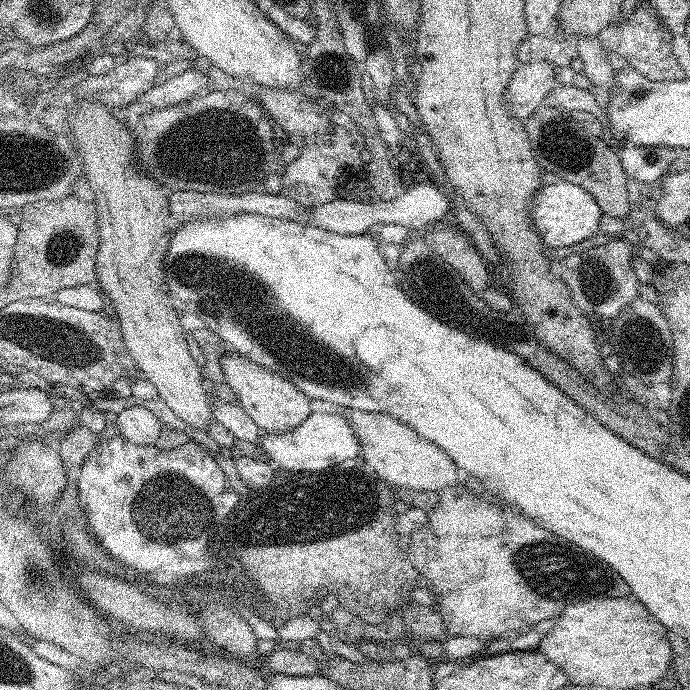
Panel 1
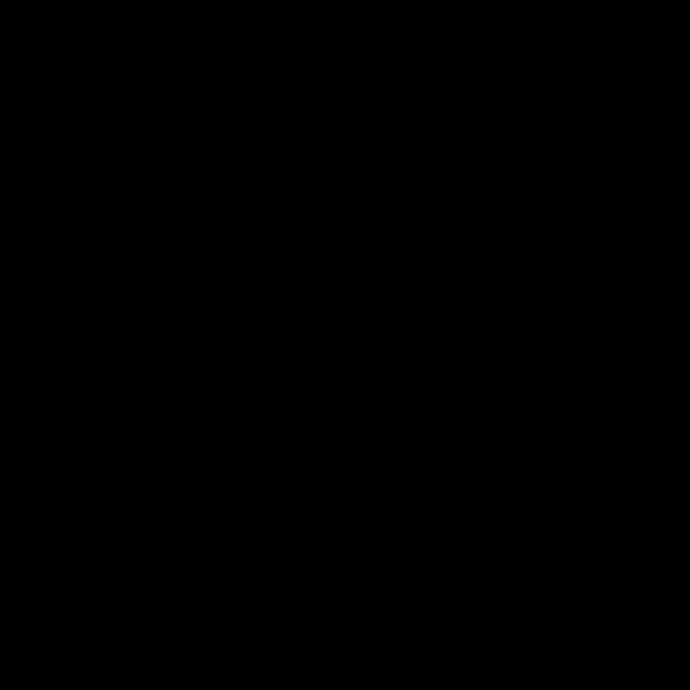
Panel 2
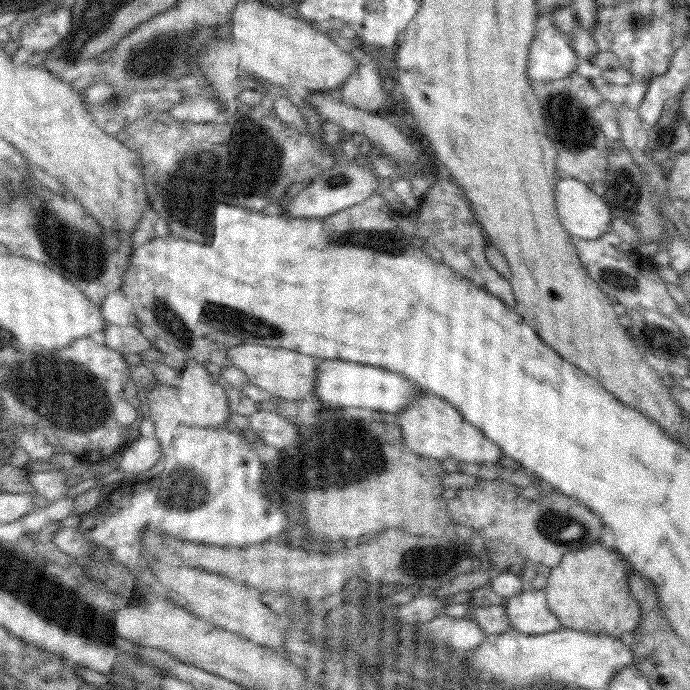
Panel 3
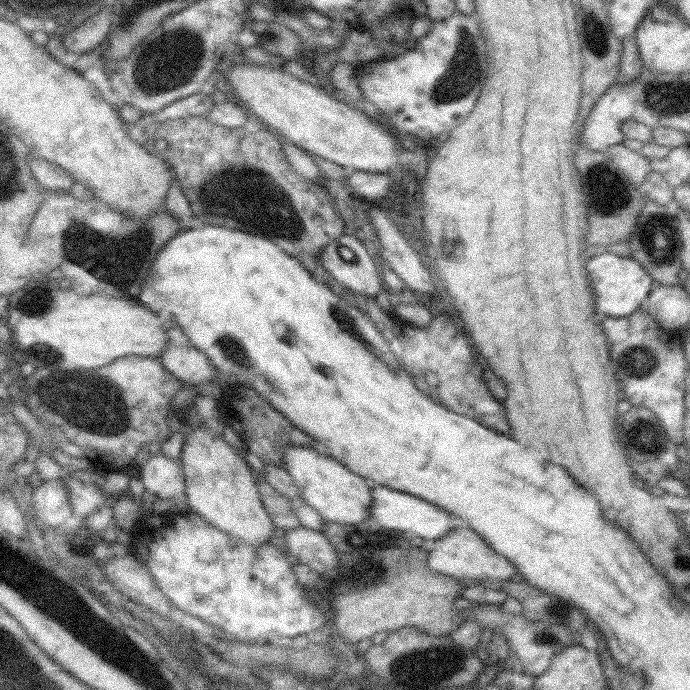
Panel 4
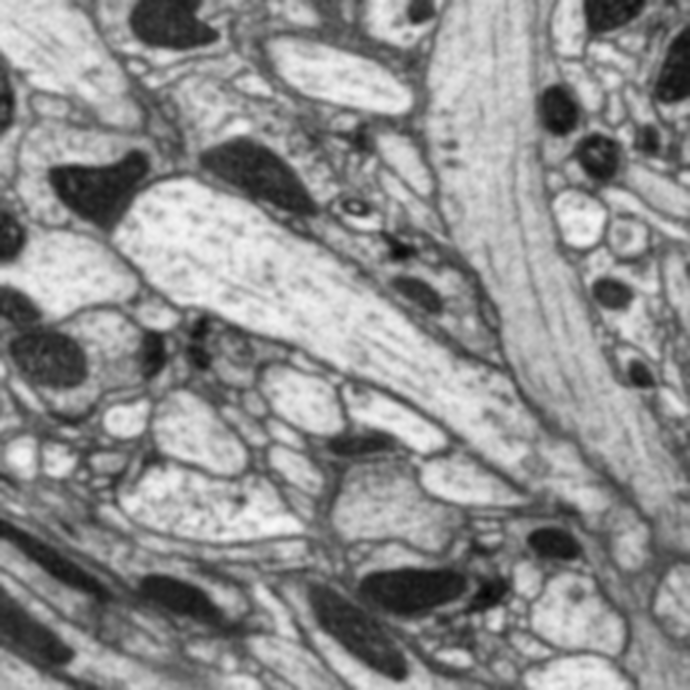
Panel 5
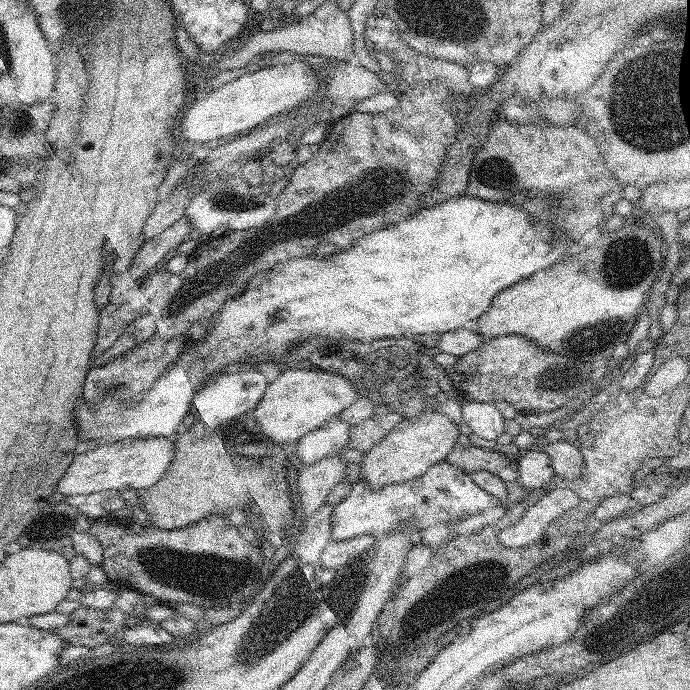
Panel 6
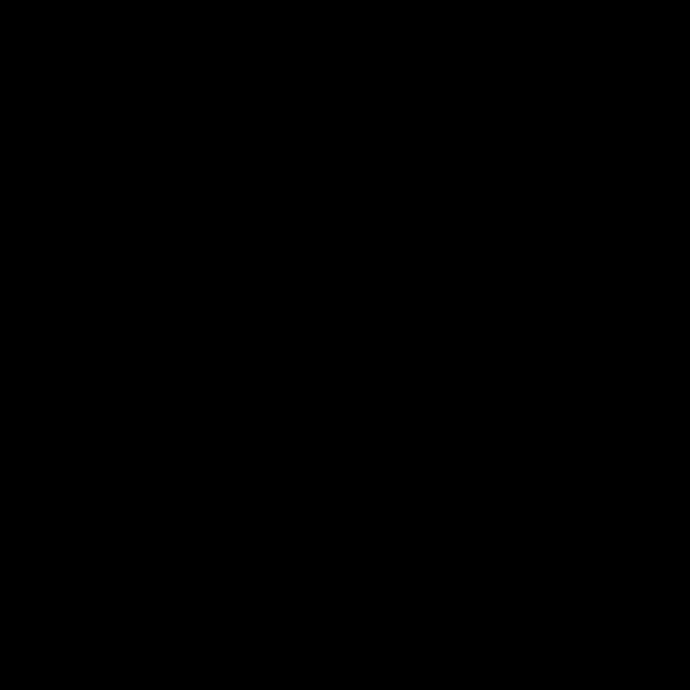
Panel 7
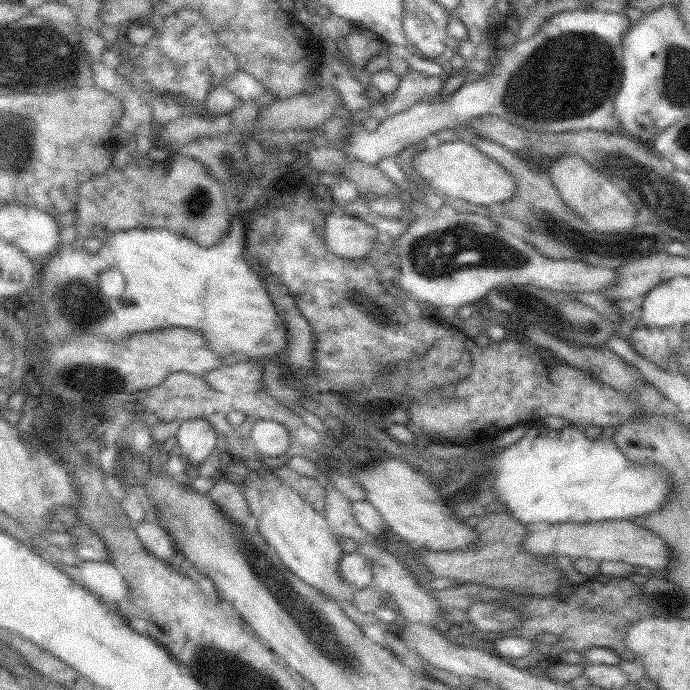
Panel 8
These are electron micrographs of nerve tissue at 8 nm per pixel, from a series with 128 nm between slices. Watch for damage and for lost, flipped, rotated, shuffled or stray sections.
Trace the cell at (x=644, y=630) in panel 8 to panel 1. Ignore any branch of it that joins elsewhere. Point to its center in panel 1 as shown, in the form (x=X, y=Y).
(x=610, y=642)

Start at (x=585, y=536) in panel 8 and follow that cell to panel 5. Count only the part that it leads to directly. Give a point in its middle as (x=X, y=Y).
(x=454, y=477)

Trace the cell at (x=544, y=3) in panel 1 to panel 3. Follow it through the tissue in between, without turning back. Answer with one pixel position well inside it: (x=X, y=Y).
(x=584, y=44)

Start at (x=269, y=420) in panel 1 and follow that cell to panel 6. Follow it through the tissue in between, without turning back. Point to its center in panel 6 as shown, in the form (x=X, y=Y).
(x=299, y=400)

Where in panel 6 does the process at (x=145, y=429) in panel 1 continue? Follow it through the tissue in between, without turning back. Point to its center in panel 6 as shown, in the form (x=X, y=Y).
(x=485, y=423)

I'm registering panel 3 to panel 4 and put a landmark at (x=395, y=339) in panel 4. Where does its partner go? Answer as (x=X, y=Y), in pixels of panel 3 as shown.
(x=399, y=219)

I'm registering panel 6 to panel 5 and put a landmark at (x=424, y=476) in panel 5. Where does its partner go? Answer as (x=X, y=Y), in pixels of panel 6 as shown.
(x=183, y=448)

